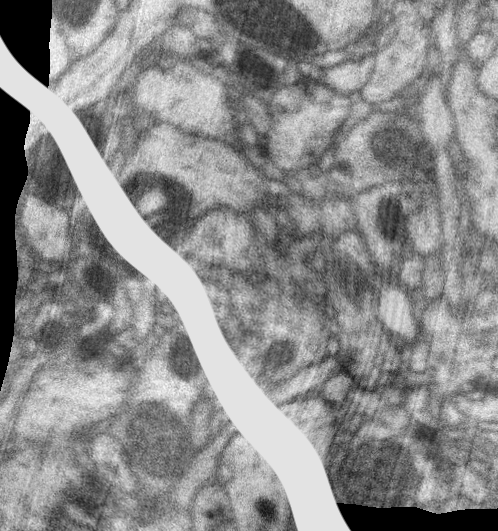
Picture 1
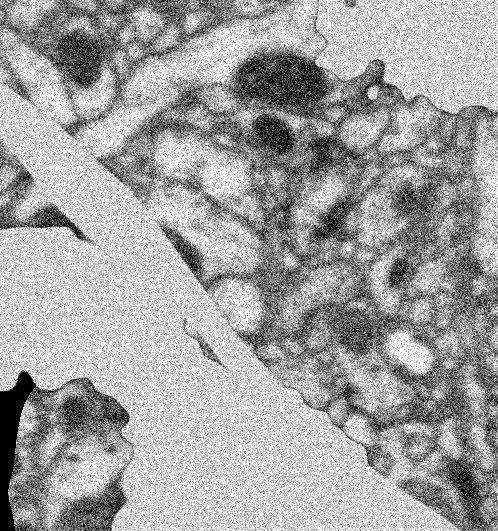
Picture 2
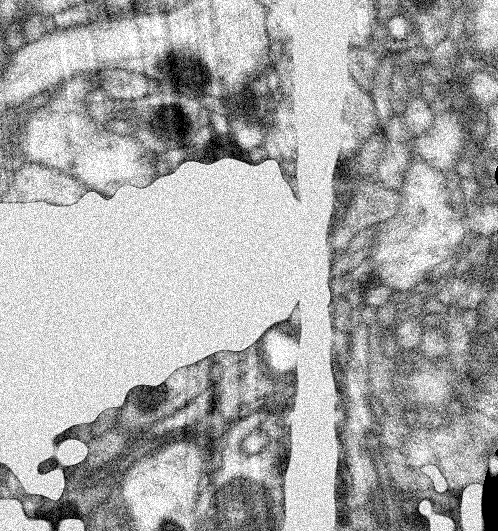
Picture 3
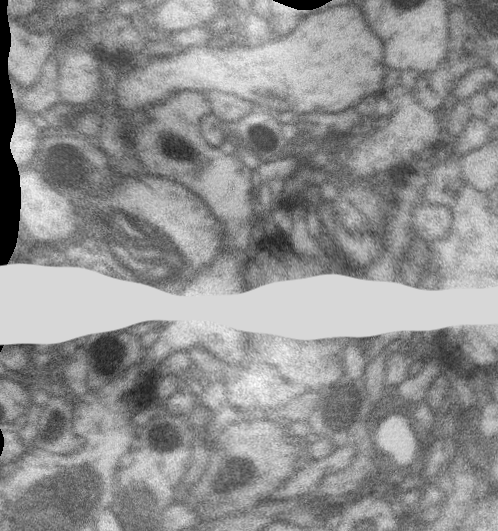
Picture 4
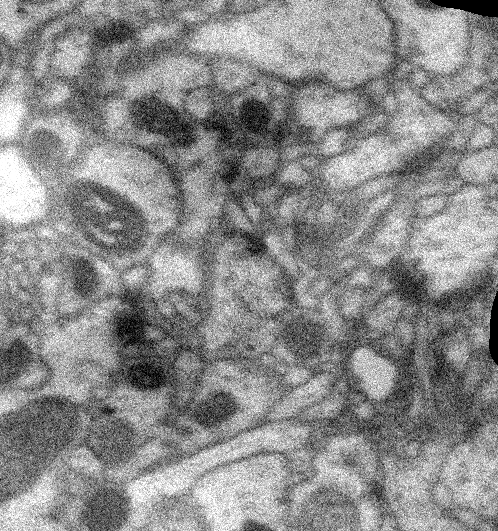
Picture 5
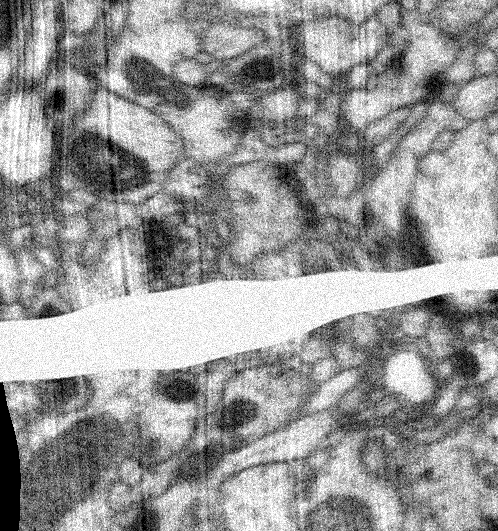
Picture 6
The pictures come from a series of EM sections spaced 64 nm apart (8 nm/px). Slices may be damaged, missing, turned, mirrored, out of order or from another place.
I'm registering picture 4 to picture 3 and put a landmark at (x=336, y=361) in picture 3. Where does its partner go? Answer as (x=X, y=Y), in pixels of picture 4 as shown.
(x=417, y=440)

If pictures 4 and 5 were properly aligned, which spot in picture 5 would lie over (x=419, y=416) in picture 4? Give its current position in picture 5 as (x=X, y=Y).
(x=386, y=344)

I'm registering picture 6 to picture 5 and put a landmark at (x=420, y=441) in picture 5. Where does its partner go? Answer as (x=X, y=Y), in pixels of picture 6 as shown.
(x=445, y=419)

